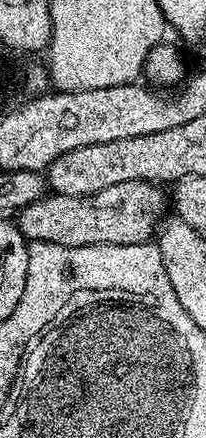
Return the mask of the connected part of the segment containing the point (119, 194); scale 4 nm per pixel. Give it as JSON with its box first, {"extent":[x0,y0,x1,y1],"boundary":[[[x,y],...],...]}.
{"extent":[17,180,168,246],"boundary":[[[136,180],[117,183],[84,197],[47,194],[40,202],[17,213],[18,229],[27,241],[52,242],[56,246],[96,246],[145,244],[159,231],[168,212],[168,196],[157,183]]]}

